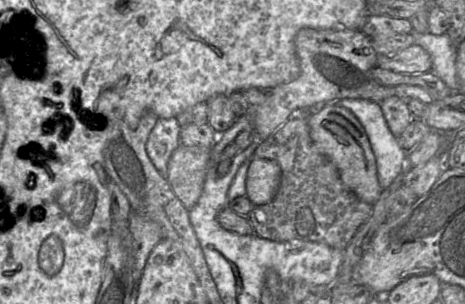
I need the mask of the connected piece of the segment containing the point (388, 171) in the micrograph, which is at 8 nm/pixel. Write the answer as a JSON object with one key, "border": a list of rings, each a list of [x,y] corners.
{"border":[[[342,99],[335,101],[338,105],[350,110],[360,121],[368,136],[371,148],[376,157],[377,176],[381,188],[387,189],[394,181],[396,181],[407,168],[406,152],[398,142],[398,139],[391,132],[387,121],[384,117],[379,102],[366,99]]]}

